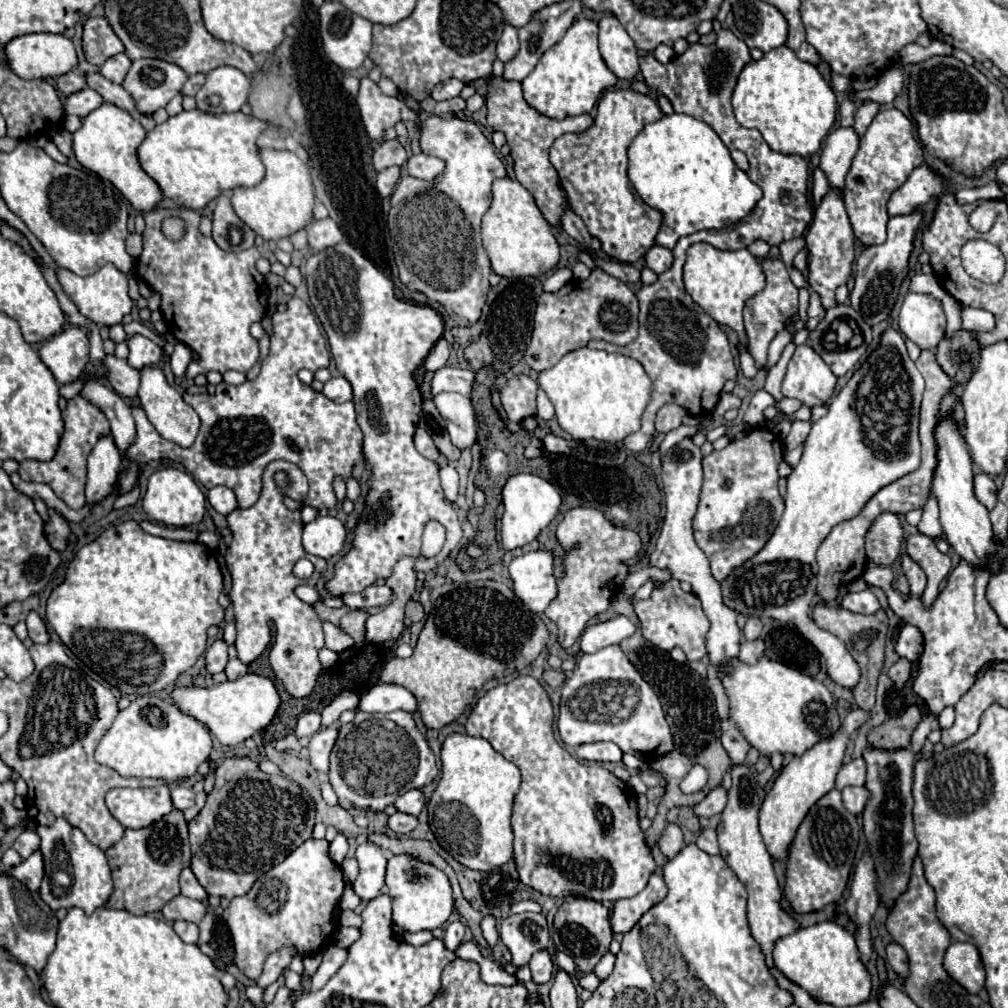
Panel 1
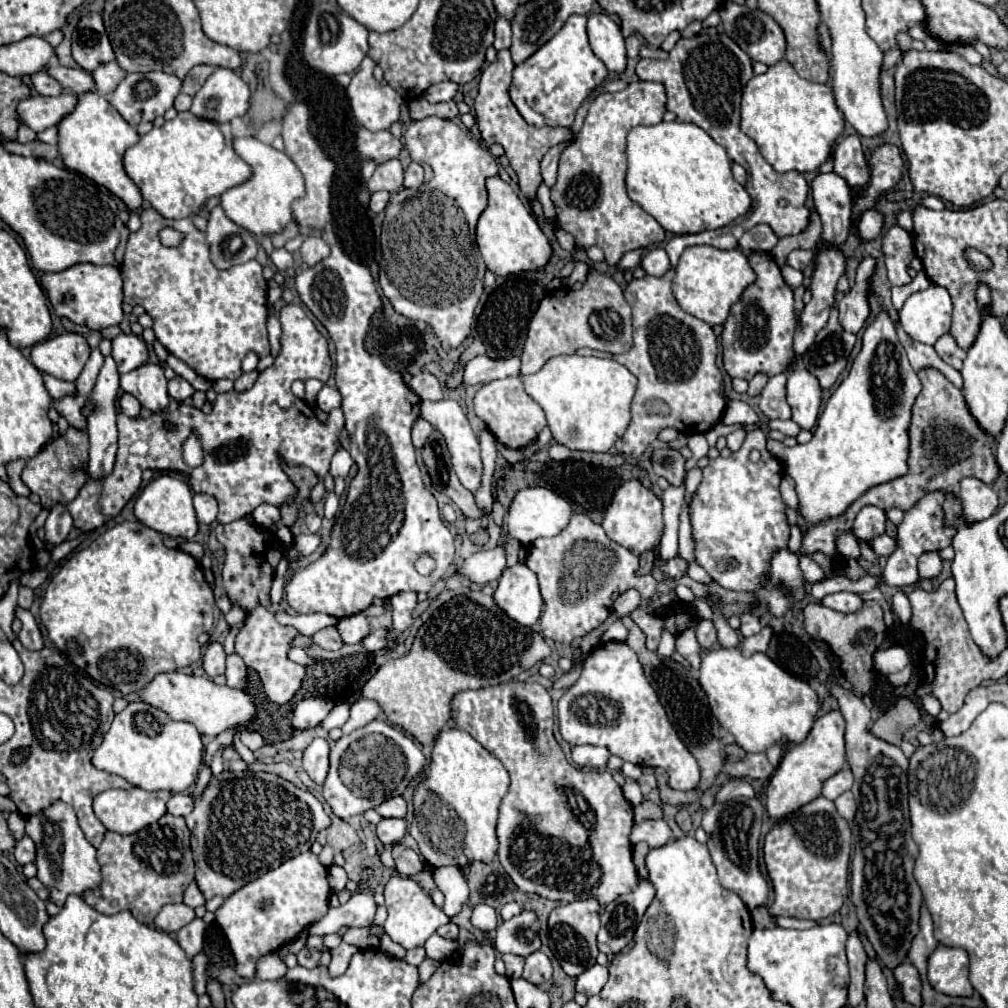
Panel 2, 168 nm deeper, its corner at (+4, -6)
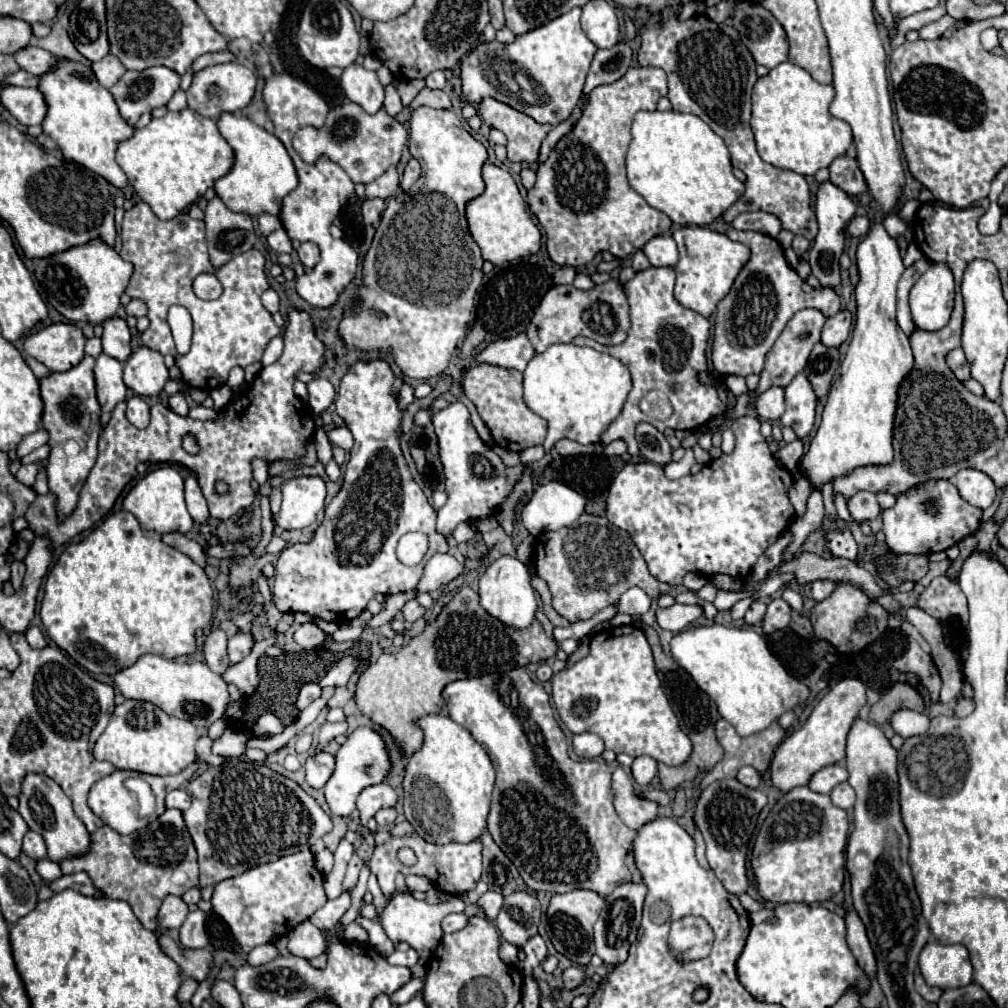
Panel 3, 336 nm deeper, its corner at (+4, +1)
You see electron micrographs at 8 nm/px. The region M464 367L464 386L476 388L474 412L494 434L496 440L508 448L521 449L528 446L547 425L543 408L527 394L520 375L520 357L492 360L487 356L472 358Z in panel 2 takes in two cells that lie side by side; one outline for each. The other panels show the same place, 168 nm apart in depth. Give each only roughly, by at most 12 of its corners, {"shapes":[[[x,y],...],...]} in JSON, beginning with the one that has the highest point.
{"shapes":[[[520,357],[472,358],[462,382],[479,388],[492,380],[520,376]],[[522,375],[480,385],[474,412],[508,448],[547,425]]]}

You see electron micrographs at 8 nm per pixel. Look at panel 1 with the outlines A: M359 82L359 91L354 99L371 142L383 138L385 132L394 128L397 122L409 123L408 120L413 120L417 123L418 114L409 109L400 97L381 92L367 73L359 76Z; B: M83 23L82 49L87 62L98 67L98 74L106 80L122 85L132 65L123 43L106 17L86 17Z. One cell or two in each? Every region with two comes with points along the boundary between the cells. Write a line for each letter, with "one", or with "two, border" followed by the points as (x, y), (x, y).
A: one
B: two, border (124, 53), (120, 52), (111, 55), (98, 67)

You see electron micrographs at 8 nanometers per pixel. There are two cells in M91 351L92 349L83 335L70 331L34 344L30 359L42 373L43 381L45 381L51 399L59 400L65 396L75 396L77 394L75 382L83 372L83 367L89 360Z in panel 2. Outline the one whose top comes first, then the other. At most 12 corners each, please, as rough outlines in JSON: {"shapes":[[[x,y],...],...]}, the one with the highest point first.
{"shapes":[[[69,331],[34,344],[41,373],[76,382],[91,351]],[[42,375],[51,399],[77,394],[75,382]]]}

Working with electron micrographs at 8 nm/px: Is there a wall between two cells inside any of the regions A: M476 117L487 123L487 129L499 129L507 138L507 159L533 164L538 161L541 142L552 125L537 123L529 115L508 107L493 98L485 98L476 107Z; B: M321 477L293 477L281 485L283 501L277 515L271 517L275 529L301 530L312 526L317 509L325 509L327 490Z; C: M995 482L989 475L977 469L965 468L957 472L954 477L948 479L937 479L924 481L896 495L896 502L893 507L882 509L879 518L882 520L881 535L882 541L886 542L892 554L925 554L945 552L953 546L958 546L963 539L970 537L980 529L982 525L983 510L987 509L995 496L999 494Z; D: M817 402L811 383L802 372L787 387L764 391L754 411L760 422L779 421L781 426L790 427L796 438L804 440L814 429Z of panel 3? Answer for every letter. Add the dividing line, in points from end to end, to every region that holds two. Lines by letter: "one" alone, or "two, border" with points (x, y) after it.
A: one
B: one
C: two, border (950, 480), (968, 502), (982, 510)
D: two, border (784, 388), (784, 410), (779, 420)

